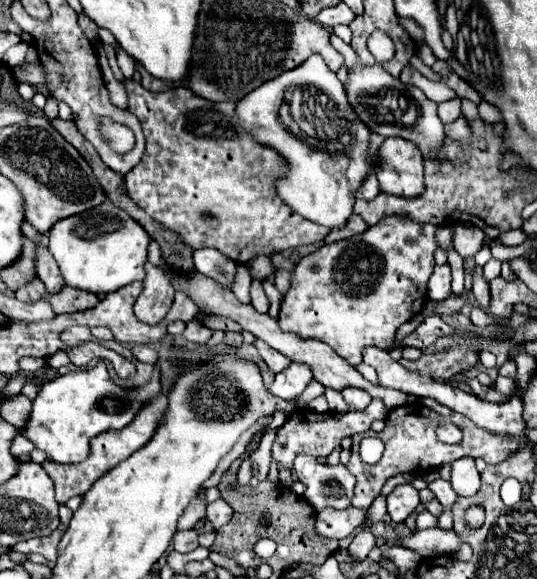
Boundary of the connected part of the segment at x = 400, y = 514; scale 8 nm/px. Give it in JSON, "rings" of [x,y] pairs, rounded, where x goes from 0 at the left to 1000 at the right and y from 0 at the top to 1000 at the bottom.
{"rings":[[[752,834],[741,838],[723,858],[719,858],[719,872],[723,872],[723,889],[730,893],[734,903],[752,903],[760,889],[771,886],[771,879],[778,876],[782,862],[778,862],[778,848]]]}

